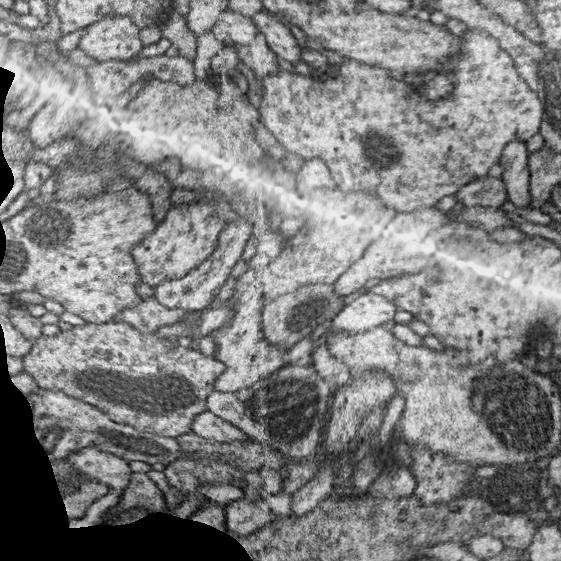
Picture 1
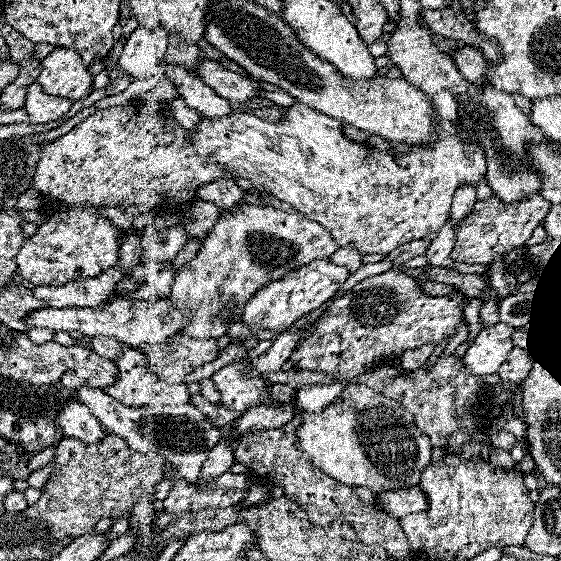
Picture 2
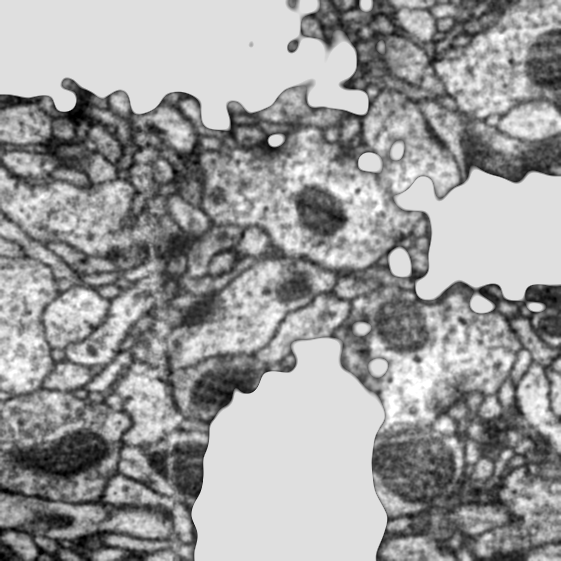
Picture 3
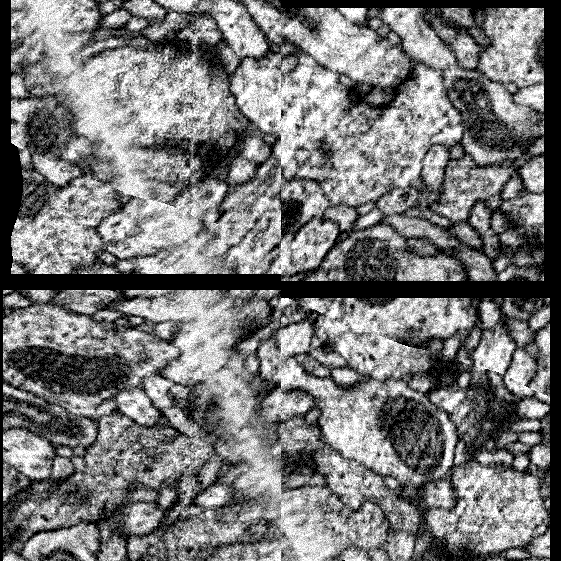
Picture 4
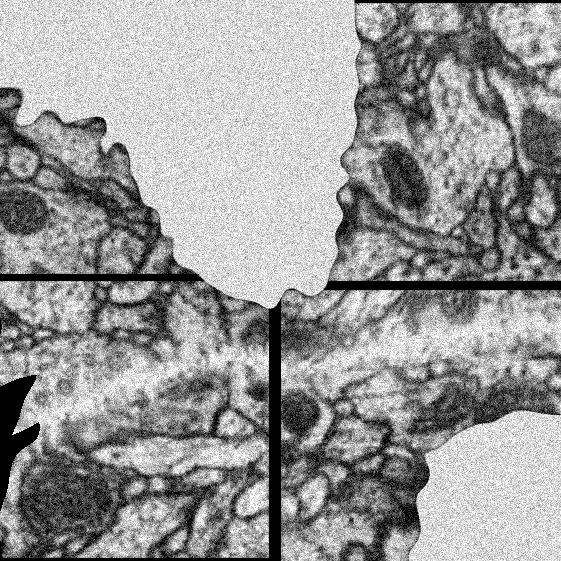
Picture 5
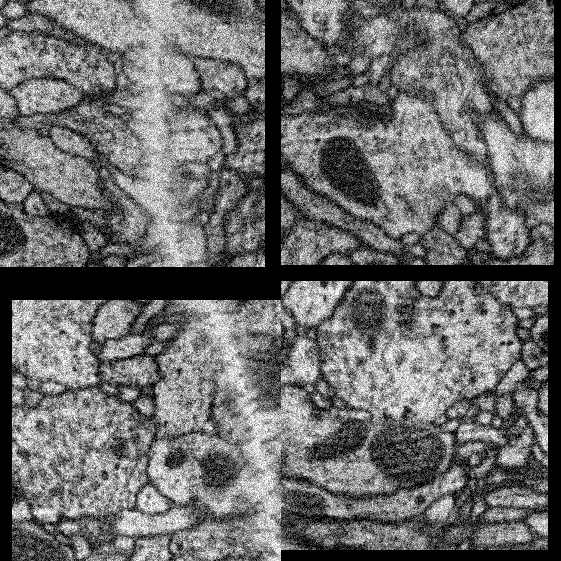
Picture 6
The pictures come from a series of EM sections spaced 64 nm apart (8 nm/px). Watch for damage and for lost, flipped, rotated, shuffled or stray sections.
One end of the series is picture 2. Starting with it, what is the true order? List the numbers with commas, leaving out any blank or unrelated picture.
2, 4, 1, 3, 5, 6

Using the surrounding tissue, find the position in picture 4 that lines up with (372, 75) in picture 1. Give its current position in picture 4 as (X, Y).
(325, 73)

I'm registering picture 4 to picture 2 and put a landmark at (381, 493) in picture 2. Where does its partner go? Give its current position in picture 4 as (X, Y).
(408, 482)

